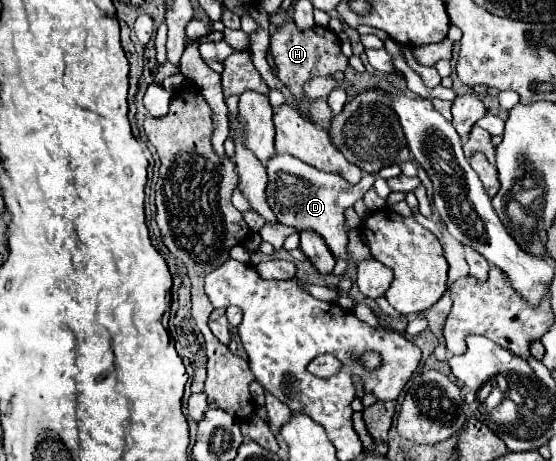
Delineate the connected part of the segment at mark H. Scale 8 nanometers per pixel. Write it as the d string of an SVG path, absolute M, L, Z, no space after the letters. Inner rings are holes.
M288 16L286 22L276 26L270 34L270 54L276 62L278 78L300 100L302 110L306 110L322 128L328 128L328 118L332 118L332 112L328 108L326 100L316 100L316 104L312 104L312 100L308 100L304 96L302 84L304 84L304 80L310 80L312 76L332 76L334 72L344 72L346 70L348 58L340 50L340 38L336 34L332 34L332 30L322 28L322 26L300 30L294 24L294 20Z

